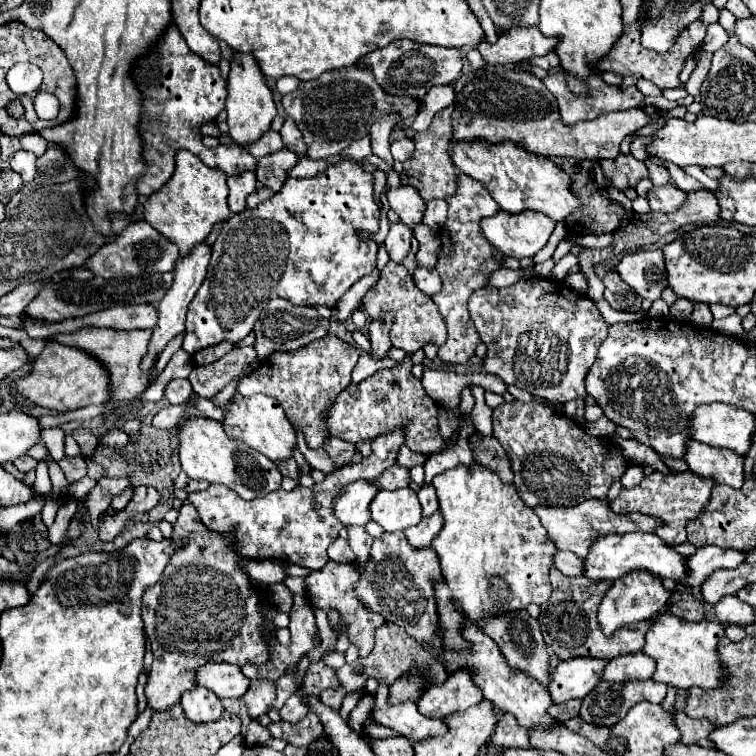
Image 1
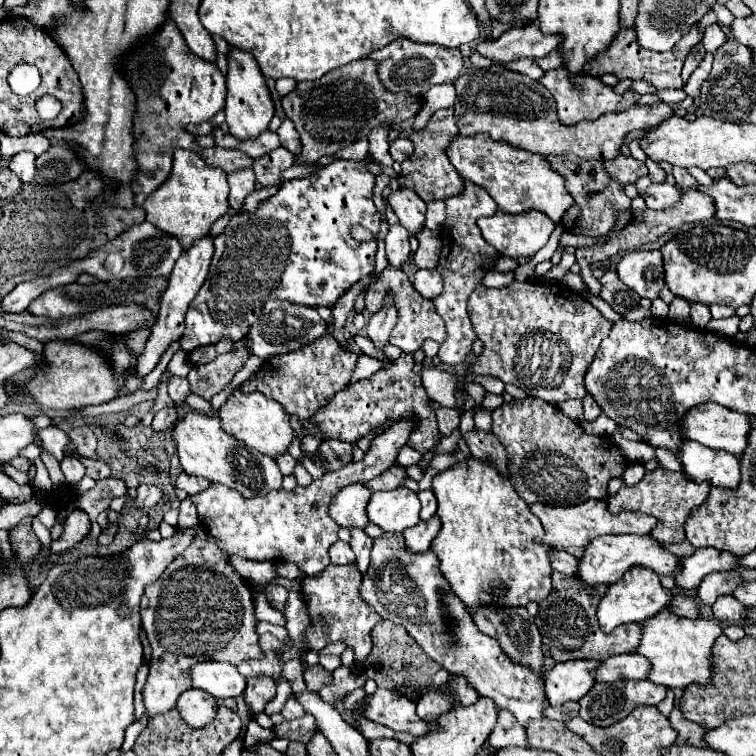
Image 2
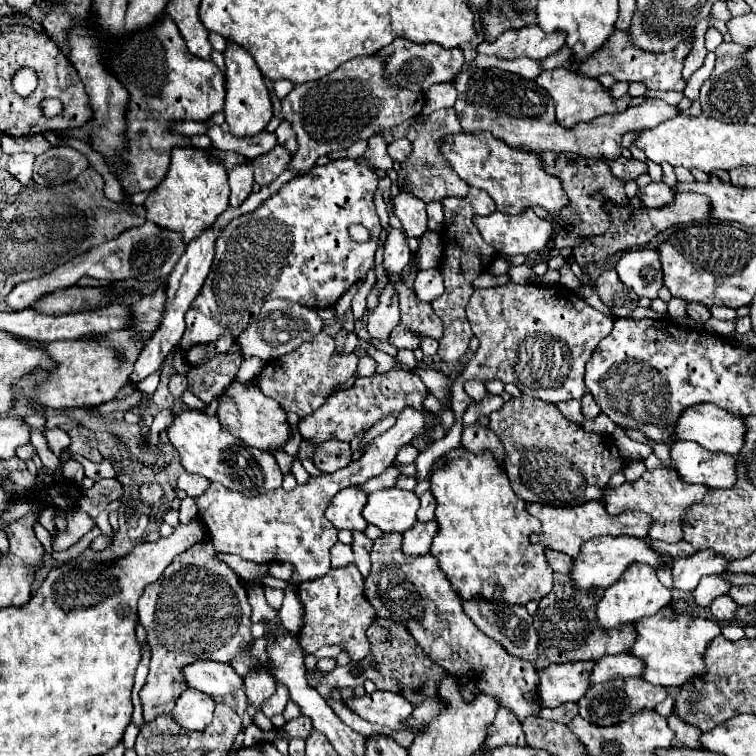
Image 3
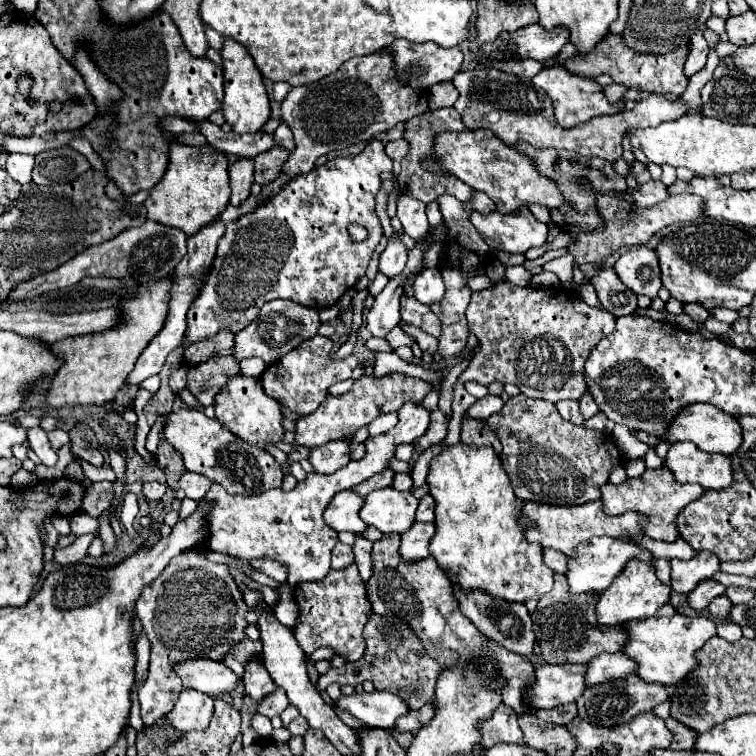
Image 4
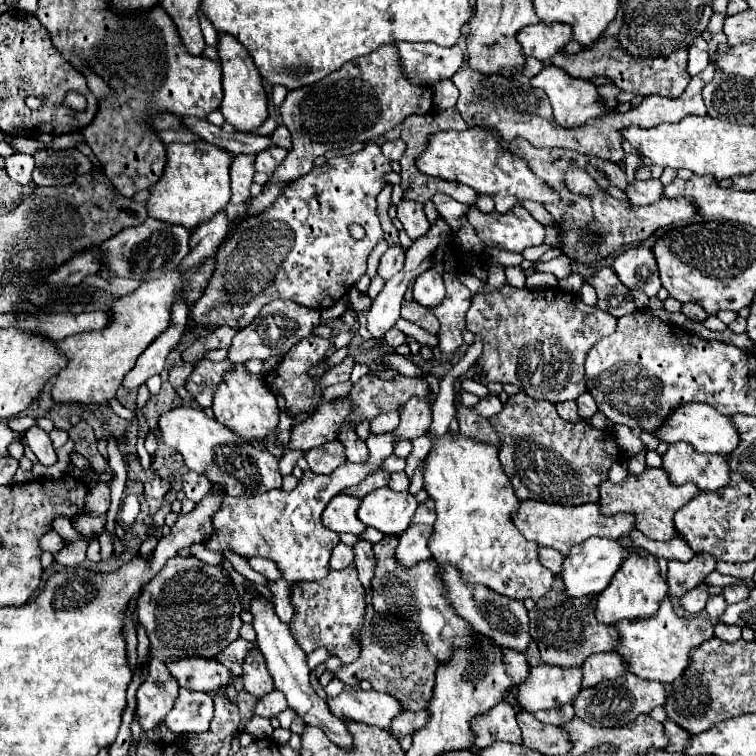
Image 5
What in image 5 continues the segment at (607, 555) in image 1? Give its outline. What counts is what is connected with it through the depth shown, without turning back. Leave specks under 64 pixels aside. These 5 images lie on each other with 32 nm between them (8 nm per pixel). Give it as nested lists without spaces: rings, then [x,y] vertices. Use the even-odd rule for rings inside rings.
[[[596,536],[588,538],[582,544],[572,546],[568,556],[564,556],[562,572],[560,572],[560,578],[564,582],[564,592],[568,594],[568,598],[582,598],[582,596],[600,594],[610,584],[612,576],[616,574],[616,570],[620,568],[620,564],[624,562],[624,558],[628,554],[630,554],[630,550],[622,548],[616,540],[596,538]]]

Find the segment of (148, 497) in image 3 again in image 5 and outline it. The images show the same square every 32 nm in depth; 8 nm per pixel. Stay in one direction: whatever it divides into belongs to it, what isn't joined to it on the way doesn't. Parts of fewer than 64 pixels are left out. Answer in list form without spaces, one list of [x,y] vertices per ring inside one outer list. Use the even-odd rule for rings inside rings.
[[[154,478],[144,484],[144,490],[152,498],[164,498],[164,494],[168,494],[172,490],[172,484],[166,478]]]

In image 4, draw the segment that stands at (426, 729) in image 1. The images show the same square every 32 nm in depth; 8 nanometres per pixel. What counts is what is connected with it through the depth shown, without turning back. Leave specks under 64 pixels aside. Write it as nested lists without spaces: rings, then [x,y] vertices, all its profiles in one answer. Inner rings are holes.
[[[352,692],[352,694],[340,694],[340,698],[334,702],[334,708],[340,708],[360,722],[368,726],[378,726],[384,730],[392,730],[398,716],[406,714],[410,708],[406,702],[390,692]]]

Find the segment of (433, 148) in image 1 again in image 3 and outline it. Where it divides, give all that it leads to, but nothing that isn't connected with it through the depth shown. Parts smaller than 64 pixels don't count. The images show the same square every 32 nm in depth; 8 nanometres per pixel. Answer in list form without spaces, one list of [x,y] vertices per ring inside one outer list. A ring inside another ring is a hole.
[[[442,108],[424,118],[424,122],[418,122],[408,128],[406,138],[412,142],[412,152],[410,156],[402,162],[402,170],[398,172],[398,188],[402,192],[410,192],[422,202],[434,202],[444,196],[456,196],[456,198],[466,198],[468,196],[468,184],[460,180],[456,174],[452,174],[448,162],[440,154],[440,138],[446,134],[462,132],[458,114],[454,108]]]

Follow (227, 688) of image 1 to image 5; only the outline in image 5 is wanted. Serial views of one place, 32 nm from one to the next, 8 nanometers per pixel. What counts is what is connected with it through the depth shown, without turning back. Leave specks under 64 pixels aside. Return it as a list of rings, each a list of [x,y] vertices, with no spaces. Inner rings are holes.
[[[168,658],[166,666],[170,674],[178,680],[180,688],[200,690],[200,692],[220,692],[230,682],[230,670],[216,662],[214,658]]]

